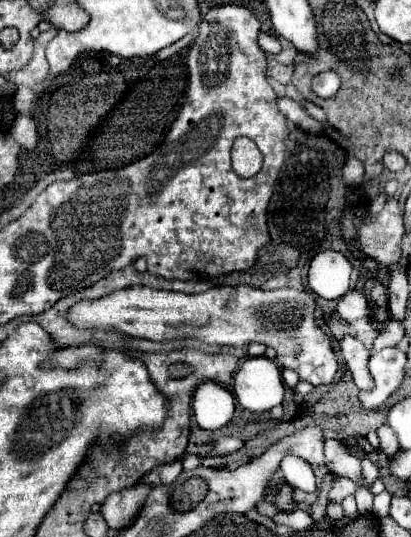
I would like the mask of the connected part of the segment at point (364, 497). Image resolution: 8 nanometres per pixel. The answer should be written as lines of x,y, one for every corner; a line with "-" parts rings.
361,487
357,493
355,493
355,499
357,499
357,507
359,507
359,515
367,515
371,513
371,505
373,505
373,493
365,487

